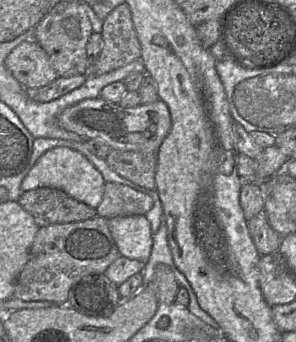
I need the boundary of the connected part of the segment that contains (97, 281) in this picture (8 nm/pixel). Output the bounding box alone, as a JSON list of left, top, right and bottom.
[67,273,121,317]

